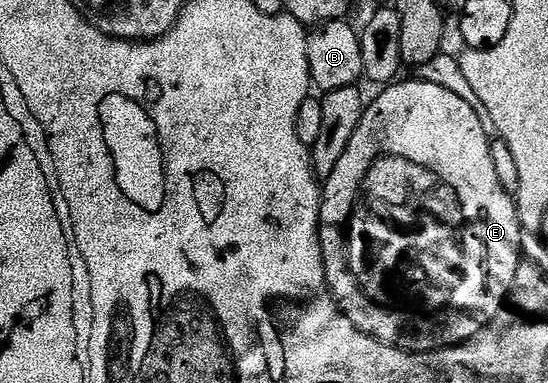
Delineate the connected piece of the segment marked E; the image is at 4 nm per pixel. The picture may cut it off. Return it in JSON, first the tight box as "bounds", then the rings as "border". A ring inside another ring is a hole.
{"bounds":[320,80,520,352],"border":[[[417,80],[397,81],[389,85],[376,99],[367,103],[358,132],[354,132],[342,160],[338,160],[334,172],[322,186],[320,199],[320,247],[326,268],[328,290],[337,306],[354,328],[371,338],[385,342],[387,346],[396,346],[399,350],[423,352],[425,350],[442,350],[446,346],[458,346],[470,340],[486,324],[490,324],[505,309],[512,293],[514,276],[520,263],[520,221],[516,211],[516,200],[513,195],[502,188],[498,172],[494,172],[492,159],[492,142],[490,131],[482,128],[478,115],[466,100],[454,92],[437,84]]]}

